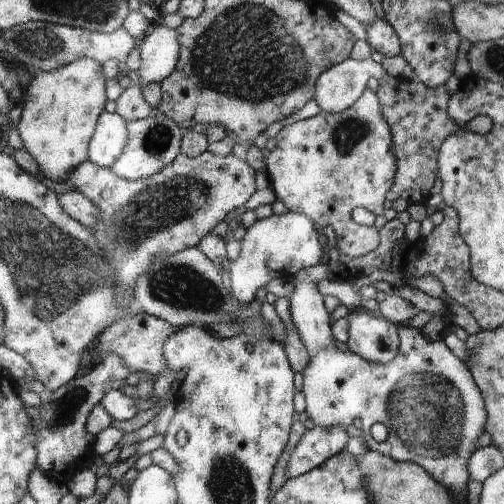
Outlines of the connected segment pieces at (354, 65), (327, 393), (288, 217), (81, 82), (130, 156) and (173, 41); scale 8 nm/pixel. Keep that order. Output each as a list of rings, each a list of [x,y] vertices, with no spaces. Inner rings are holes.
[[[348,58],[319,74],[314,99],[320,110],[339,113],[350,108],[362,96],[370,78],[379,81],[386,76],[384,67],[372,59]]]
[[[397,325],[400,350],[396,358],[388,364],[368,362],[365,358],[354,354],[350,349],[338,347],[334,350],[322,348],[309,358],[308,366],[302,371],[302,392],[306,400],[305,412],[314,420],[315,426],[330,428],[342,426],[348,428],[354,420],[360,420],[363,440],[370,451],[389,456],[396,461],[416,463],[424,468],[436,482],[452,490],[454,494],[466,492],[469,481],[468,458],[474,454],[476,444],[486,424],[486,408],[482,404],[482,396],[472,374],[460,358],[446,343],[441,340],[432,341],[421,329],[408,325]],[[372,424],[384,424],[388,437],[383,442],[376,442],[370,435]]]
[[[288,211],[282,215],[272,213],[268,218],[257,218],[242,238],[240,256],[231,260],[227,268],[231,292],[242,304],[250,304],[255,300],[256,292],[263,289],[270,280],[293,280],[300,270],[318,264],[322,249],[315,224],[304,214]]]
[[[92,58],[78,59],[56,70],[32,70],[27,84],[28,99],[18,124],[22,146],[36,160],[42,178],[50,178],[57,189],[65,186],[74,168],[88,160],[88,143],[106,106],[104,72]]]
[[[155,109],[152,115],[127,122],[130,142],[127,150],[110,167],[110,172],[116,176],[122,176],[126,180],[146,179],[152,174],[160,172],[161,168],[168,166],[181,153],[181,138],[184,131],[175,122],[166,118],[159,109]]]
[[[154,23],[139,48],[142,64],[132,80],[143,86],[150,82],[160,83],[172,74],[180,50],[178,34],[174,28]]]

